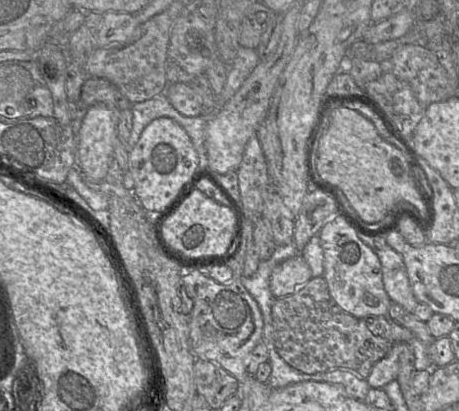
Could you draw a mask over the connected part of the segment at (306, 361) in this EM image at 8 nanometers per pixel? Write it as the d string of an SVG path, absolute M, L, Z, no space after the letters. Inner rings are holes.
M323 277L311 278L294 294L274 300L271 309L274 346L279 356L291 367L305 374L349 370L366 379L373 366L383 359L396 343L392 324L387 316L356 318L343 311L331 297Z

